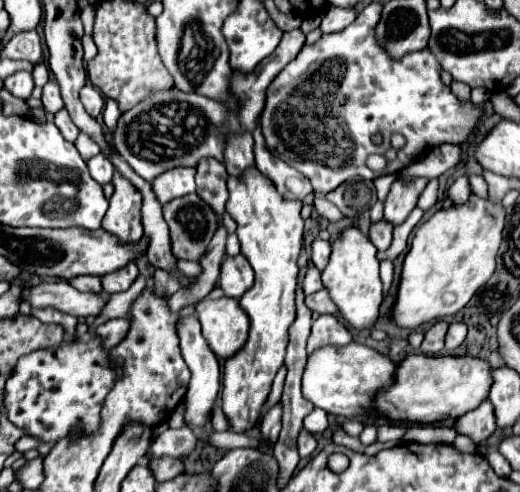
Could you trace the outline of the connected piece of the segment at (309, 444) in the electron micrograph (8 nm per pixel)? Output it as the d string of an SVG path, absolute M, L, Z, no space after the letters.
M301 430L299 434L299 456L301 458L311 458L317 450L317 440L313 434L309 434L307 430Z

